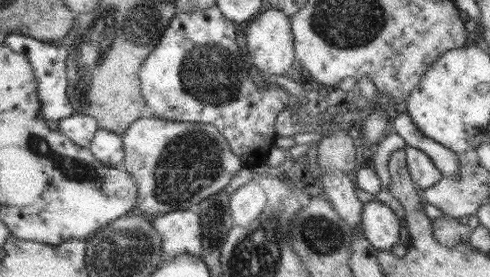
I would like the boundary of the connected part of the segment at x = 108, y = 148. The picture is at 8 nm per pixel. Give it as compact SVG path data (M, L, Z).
M100 128L89 148L107 167L125 169L126 147L120 134Z

